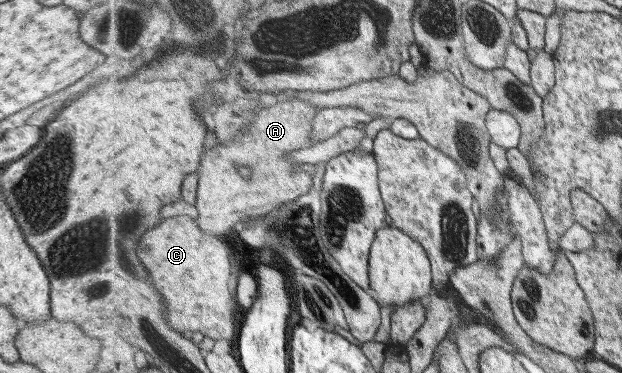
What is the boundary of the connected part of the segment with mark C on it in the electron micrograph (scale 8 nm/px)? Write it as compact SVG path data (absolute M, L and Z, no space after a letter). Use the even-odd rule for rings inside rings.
M173 216L149 230L141 248L137 248L145 268L153 272L153 280L167 302L169 324L183 334L201 333L217 341L231 340L237 334L233 314L233 292L231 292L231 248L218 234L204 231L198 219L192 216Z

